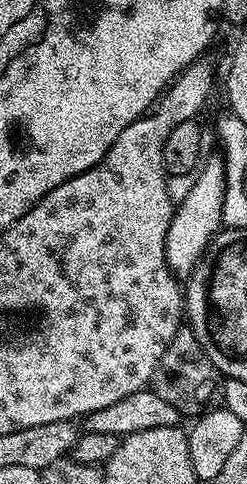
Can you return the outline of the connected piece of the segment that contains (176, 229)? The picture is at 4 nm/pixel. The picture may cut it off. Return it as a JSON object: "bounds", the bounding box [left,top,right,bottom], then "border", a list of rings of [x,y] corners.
{"bounds":[166,157,226,276],"border":[[[207,157],[197,171],[194,183],[186,190],[182,202],[177,203],[172,224],[168,224],[166,237],[166,267],[175,276],[188,276],[202,259],[203,252],[214,239],[214,235],[223,229],[224,192],[226,191],[226,163],[221,157]]]}

